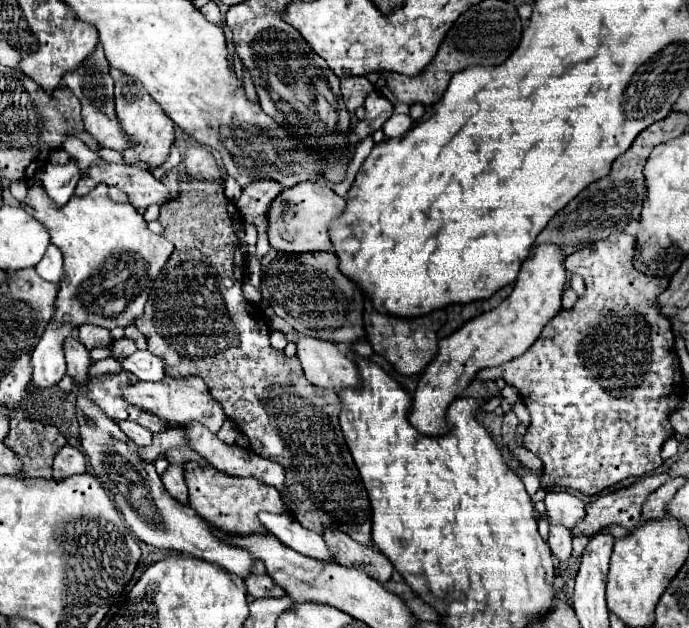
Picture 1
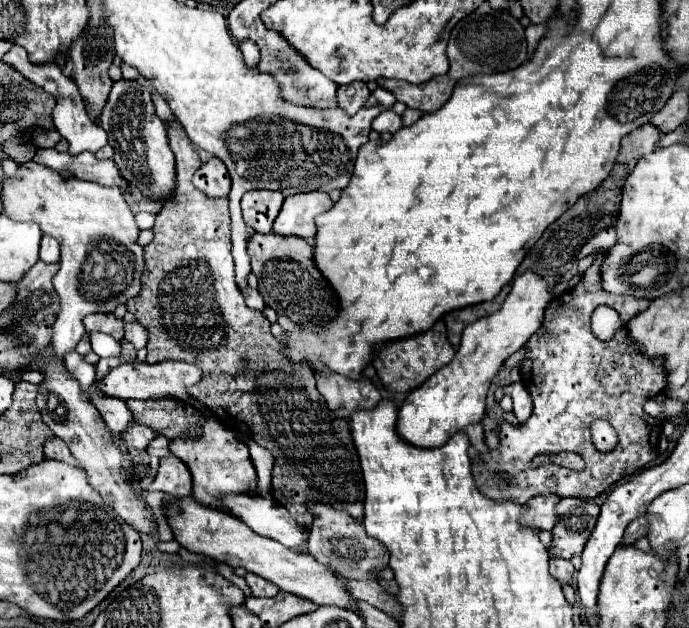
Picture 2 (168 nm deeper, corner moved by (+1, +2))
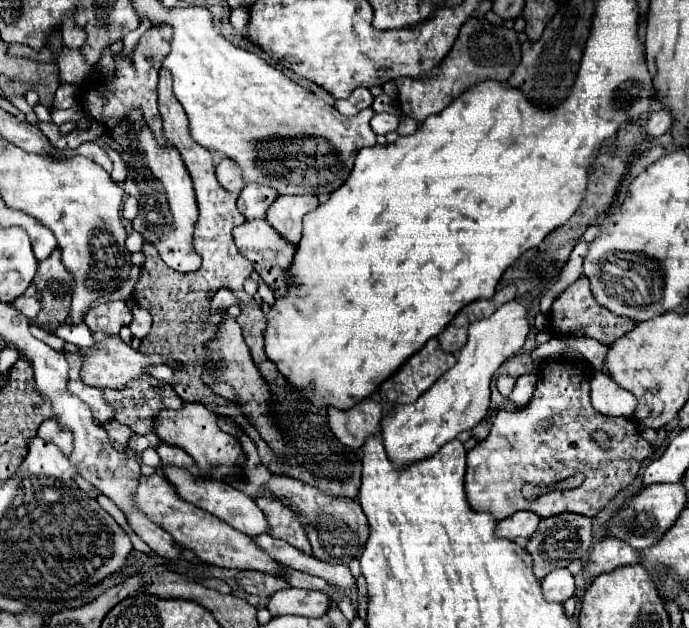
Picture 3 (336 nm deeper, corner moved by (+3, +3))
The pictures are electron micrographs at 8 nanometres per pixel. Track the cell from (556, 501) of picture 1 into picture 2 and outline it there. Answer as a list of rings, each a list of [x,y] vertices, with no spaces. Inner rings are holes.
[[[536,495],[526,501],[526,513],[522,515],[520,523],[524,527],[534,527],[536,531],[550,531],[556,523],[554,507],[560,499],[556,495]]]

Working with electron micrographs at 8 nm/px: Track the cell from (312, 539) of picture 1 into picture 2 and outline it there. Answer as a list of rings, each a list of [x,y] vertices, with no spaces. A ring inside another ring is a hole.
[[[222,495],[222,505],[254,533],[274,539],[284,547],[300,547],[308,539],[308,529],[300,527],[290,513],[272,497]]]

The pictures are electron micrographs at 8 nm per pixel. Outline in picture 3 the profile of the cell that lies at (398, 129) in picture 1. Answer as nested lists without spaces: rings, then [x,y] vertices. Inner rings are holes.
[[[376,114],[370,124],[372,124],[372,130],[376,134],[388,134],[388,132],[398,128],[398,116],[394,116],[394,114]]]

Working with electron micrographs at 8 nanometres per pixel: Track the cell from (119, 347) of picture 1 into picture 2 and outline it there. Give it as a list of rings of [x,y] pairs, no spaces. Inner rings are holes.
[[[138,321],[126,325],[126,335],[124,335],[124,337],[126,337],[128,341],[132,341],[136,349],[146,347],[146,343],[148,343],[148,331],[146,331],[146,327],[142,327]]]

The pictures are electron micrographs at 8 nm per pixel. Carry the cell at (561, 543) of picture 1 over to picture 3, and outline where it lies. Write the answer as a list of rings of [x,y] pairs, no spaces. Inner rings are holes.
[[[556,568],[542,580],[542,592],[546,600],[566,602],[574,594],[574,576],[568,568]]]

